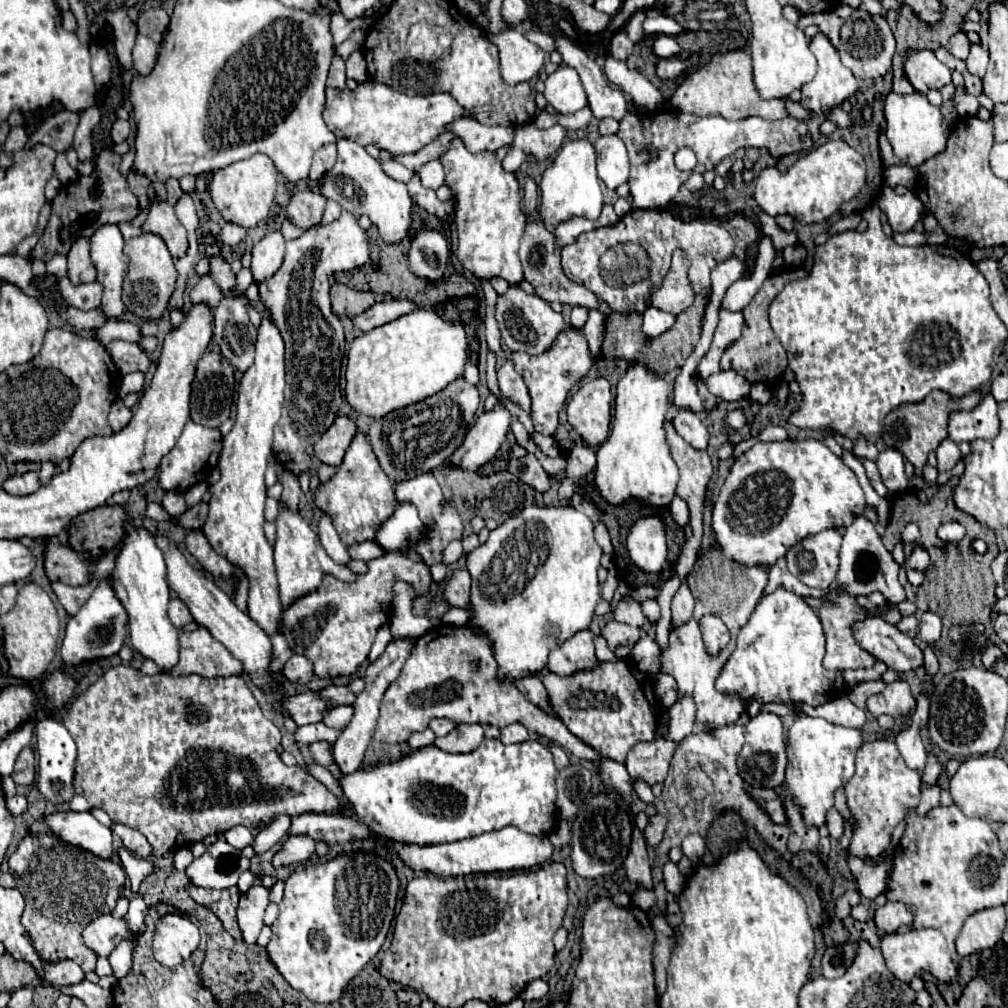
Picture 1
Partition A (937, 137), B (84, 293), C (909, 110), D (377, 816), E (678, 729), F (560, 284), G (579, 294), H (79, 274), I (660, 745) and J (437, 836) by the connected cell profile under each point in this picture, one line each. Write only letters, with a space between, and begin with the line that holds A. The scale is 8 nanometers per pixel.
A C
B
D J
E
F G
H
I

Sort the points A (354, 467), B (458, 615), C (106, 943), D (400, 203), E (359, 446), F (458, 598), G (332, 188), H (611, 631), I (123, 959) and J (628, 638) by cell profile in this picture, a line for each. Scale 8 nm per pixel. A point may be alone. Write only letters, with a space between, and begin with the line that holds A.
A E
B
C
D G
F
H J
I

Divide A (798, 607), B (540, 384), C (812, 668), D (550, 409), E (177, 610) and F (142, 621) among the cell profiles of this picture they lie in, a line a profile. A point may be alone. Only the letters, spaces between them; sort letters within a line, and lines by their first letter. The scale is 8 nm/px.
A C
B D
E
F

